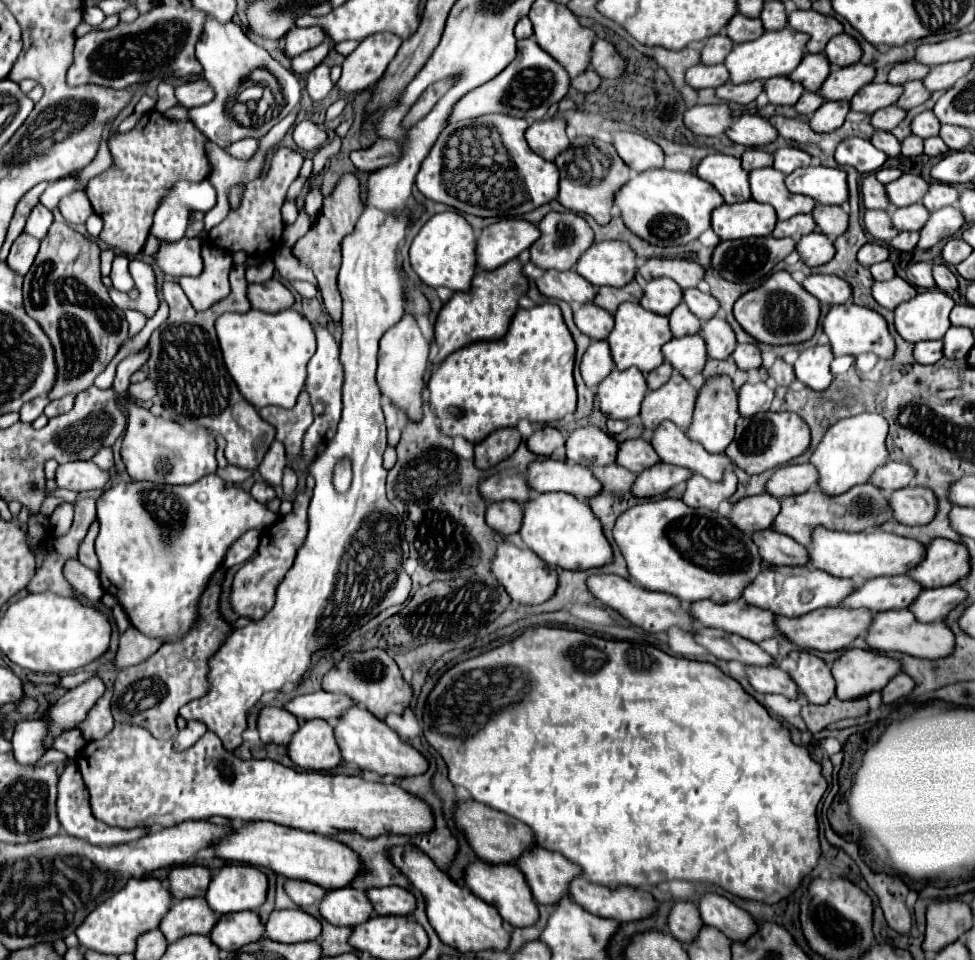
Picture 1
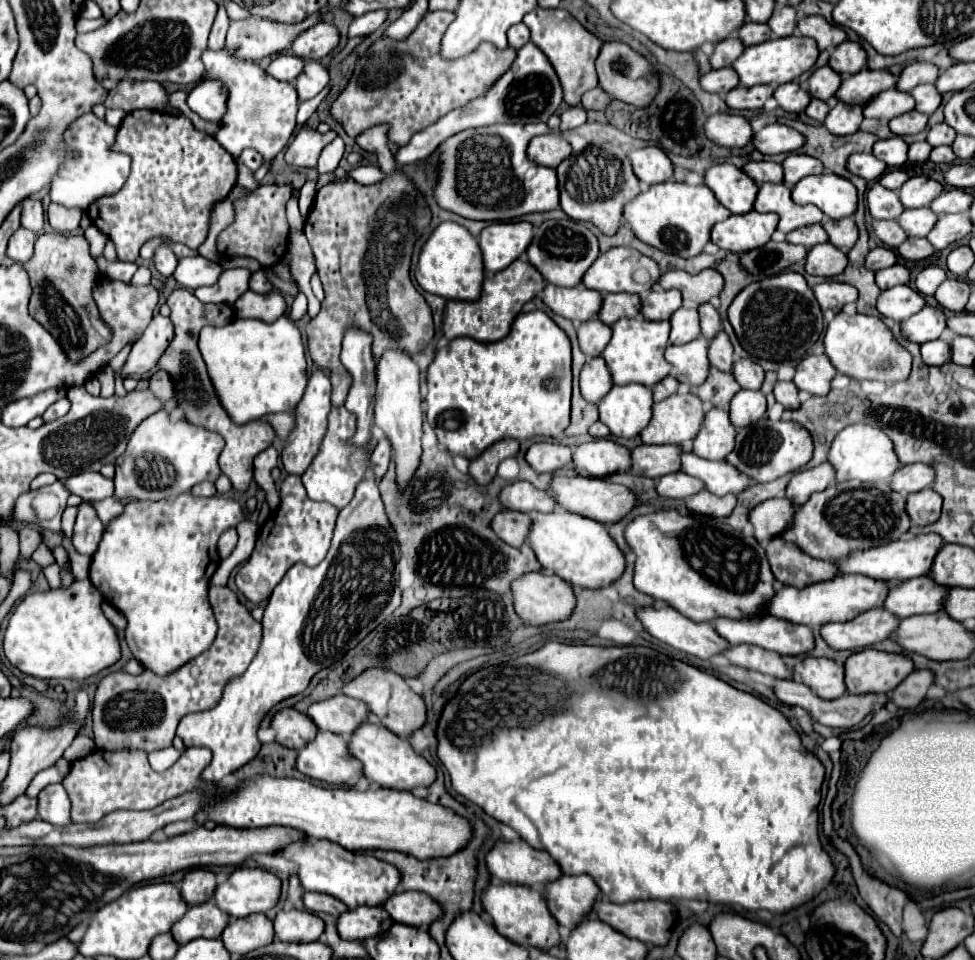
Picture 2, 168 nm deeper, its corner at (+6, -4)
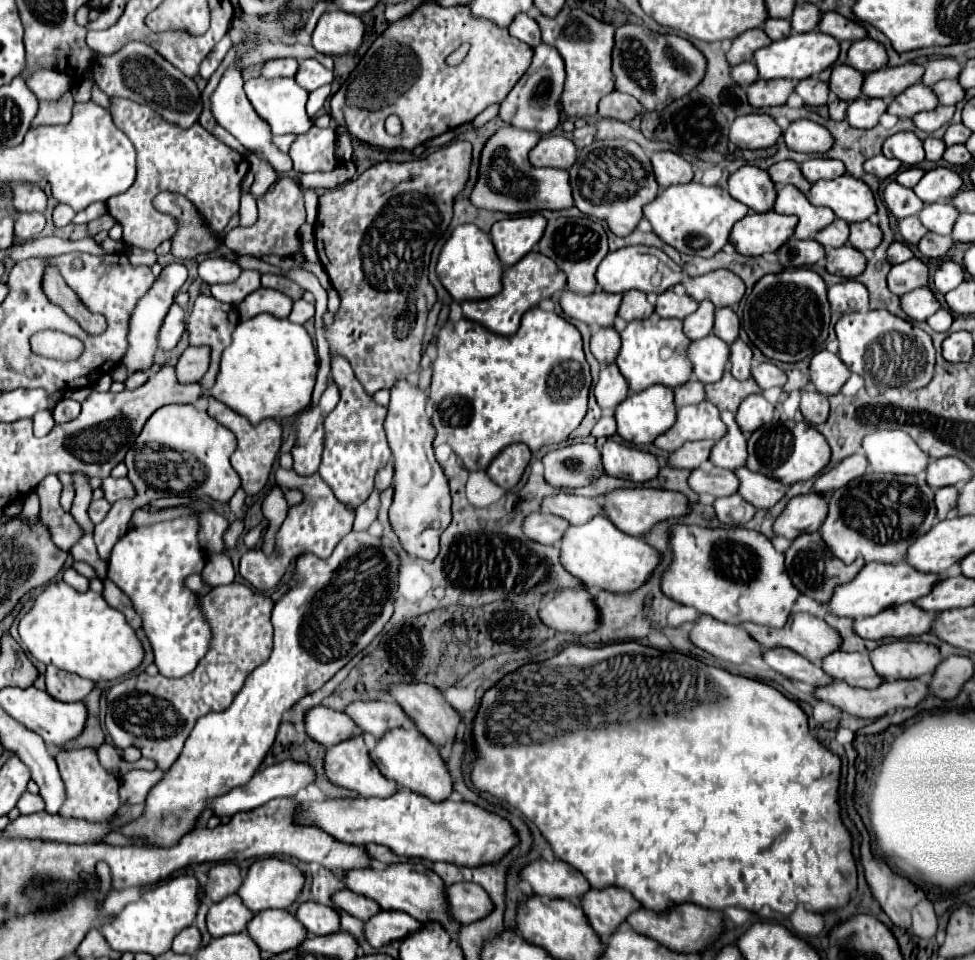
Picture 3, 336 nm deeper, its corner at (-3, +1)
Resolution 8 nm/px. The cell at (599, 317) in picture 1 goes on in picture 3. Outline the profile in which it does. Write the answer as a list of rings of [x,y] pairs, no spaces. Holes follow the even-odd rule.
[[[599,327],[591,335],[591,353],[601,365],[615,361],[619,347],[621,347],[621,339],[615,327]]]

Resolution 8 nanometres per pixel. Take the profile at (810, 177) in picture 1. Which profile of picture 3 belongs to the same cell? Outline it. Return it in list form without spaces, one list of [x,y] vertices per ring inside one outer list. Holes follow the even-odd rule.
[[[845,173],[835,179],[819,179],[811,185],[807,193],[813,205],[827,205],[833,209],[835,217],[855,223],[865,221],[869,215],[877,211],[873,193],[861,179]]]

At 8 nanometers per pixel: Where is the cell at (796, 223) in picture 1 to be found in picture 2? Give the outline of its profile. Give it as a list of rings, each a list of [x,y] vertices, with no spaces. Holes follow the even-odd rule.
[[[816,224],[816,226],[798,228],[796,232],[786,234],[786,240],[788,240],[790,244],[802,244],[802,246],[806,246],[806,248],[812,248],[812,246],[816,246],[816,244],[828,242],[828,234],[824,234],[822,224]]]

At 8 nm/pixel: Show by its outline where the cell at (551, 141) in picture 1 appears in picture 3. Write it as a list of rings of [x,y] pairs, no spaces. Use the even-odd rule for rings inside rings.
[[[543,135],[541,141],[529,151],[529,161],[535,167],[569,169],[577,157],[577,147],[563,135]]]

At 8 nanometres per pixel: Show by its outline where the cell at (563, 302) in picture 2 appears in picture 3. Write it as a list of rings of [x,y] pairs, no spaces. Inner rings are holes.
[[[563,289],[559,299],[567,317],[579,319],[589,327],[609,327],[617,315],[617,307],[621,303],[619,293],[607,293],[597,289],[591,295],[581,295],[569,289]]]

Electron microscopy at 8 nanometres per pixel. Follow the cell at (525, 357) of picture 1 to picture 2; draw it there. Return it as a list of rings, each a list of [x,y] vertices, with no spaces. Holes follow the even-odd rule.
[[[534,310],[534,312],[526,312],[520,314],[512,326],[512,332],[498,340],[498,342],[476,342],[472,338],[454,338],[450,340],[446,346],[436,350],[436,356],[432,360],[432,364],[428,366],[428,394],[426,394],[426,402],[428,402],[428,424],[434,428],[438,442],[452,454],[452,456],[464,456],[466,460],[474,460],[478,458],[480,452],[484,452],[486,448],[490,448],[494,442],[504,440],[504,438],[514,438],[514,440],[530,440],[534,436],[542,436],[542,438],[558,438],[570,424],[570,398],[572,398],[572,352],[570,352],[570,340],[564,334],[564,330],[558,328],[558,324],[542,310]]]

